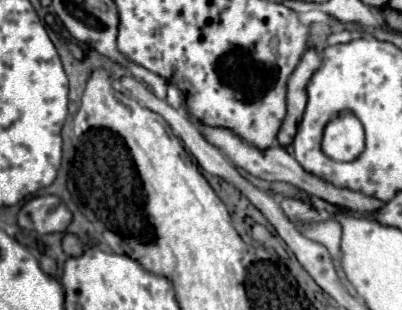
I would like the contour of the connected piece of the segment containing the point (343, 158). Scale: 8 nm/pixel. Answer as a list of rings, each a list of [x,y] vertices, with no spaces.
[[[342,110],[324,126],[322,152],[336,162],[352,162],[364,152],[364,138],[360,120],[350,110]]]

